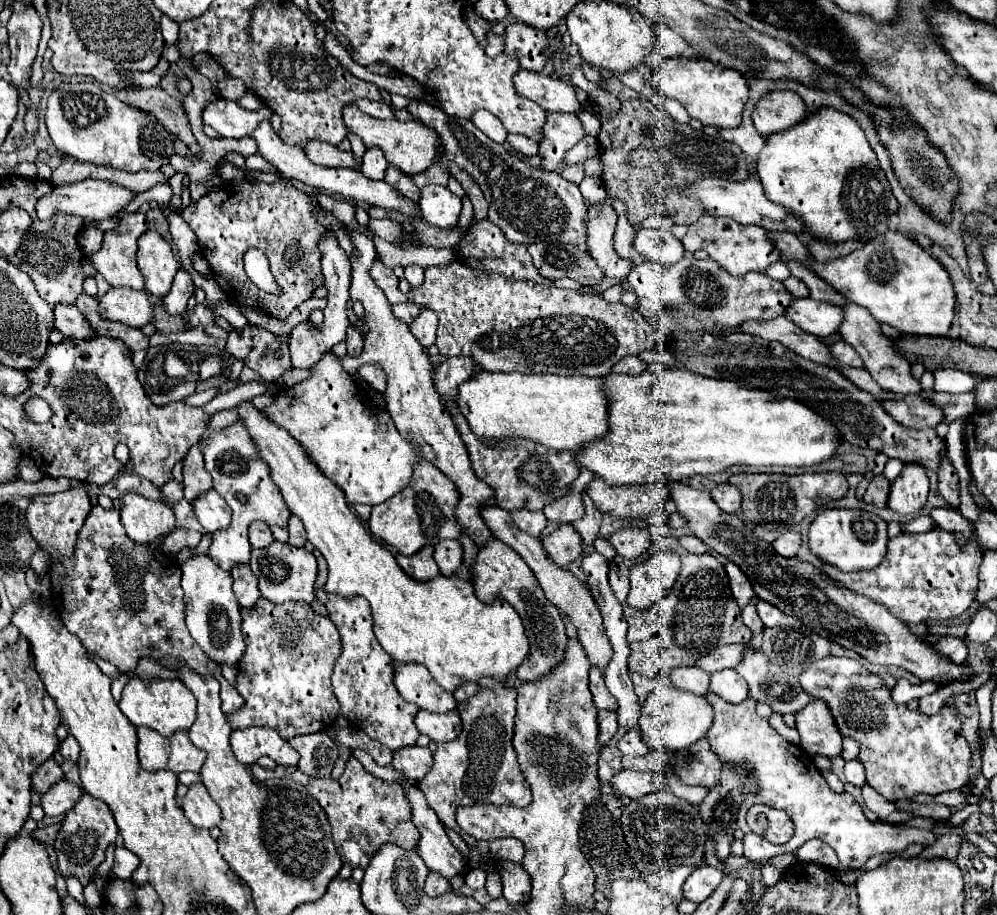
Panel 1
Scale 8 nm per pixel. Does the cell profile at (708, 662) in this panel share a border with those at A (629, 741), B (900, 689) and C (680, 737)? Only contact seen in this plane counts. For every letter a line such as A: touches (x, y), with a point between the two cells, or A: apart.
A: apart
B: apart
C: apart

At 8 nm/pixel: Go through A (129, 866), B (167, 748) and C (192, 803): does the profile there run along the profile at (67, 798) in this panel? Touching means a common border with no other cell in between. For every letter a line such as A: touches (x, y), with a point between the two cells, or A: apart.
A: apart
B: apart
C: apart

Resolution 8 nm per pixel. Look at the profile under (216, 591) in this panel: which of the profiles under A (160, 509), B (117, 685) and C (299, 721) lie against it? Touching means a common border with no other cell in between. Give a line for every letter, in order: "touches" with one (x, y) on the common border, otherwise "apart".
A: apart
B: apart
C: touches (243, 638)

